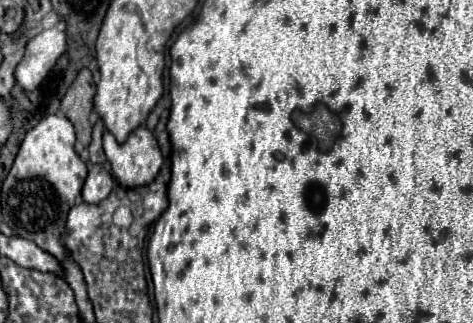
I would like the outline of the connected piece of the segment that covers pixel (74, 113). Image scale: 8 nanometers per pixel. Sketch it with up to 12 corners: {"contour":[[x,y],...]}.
{"contour":[[79,72],[61,100],[61,112],[75,126],[79,150],[91,142],[89,116],[93,76]]}

